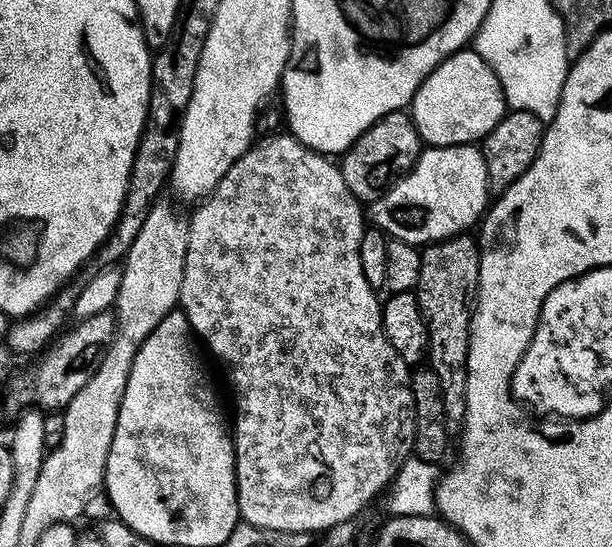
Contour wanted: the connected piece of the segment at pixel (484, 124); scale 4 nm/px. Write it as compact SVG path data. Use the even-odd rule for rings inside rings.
M472 48L456 50L419 84L409 105L409 115L422 141L430 147L482 141L505 117L508 106L499 76Z

